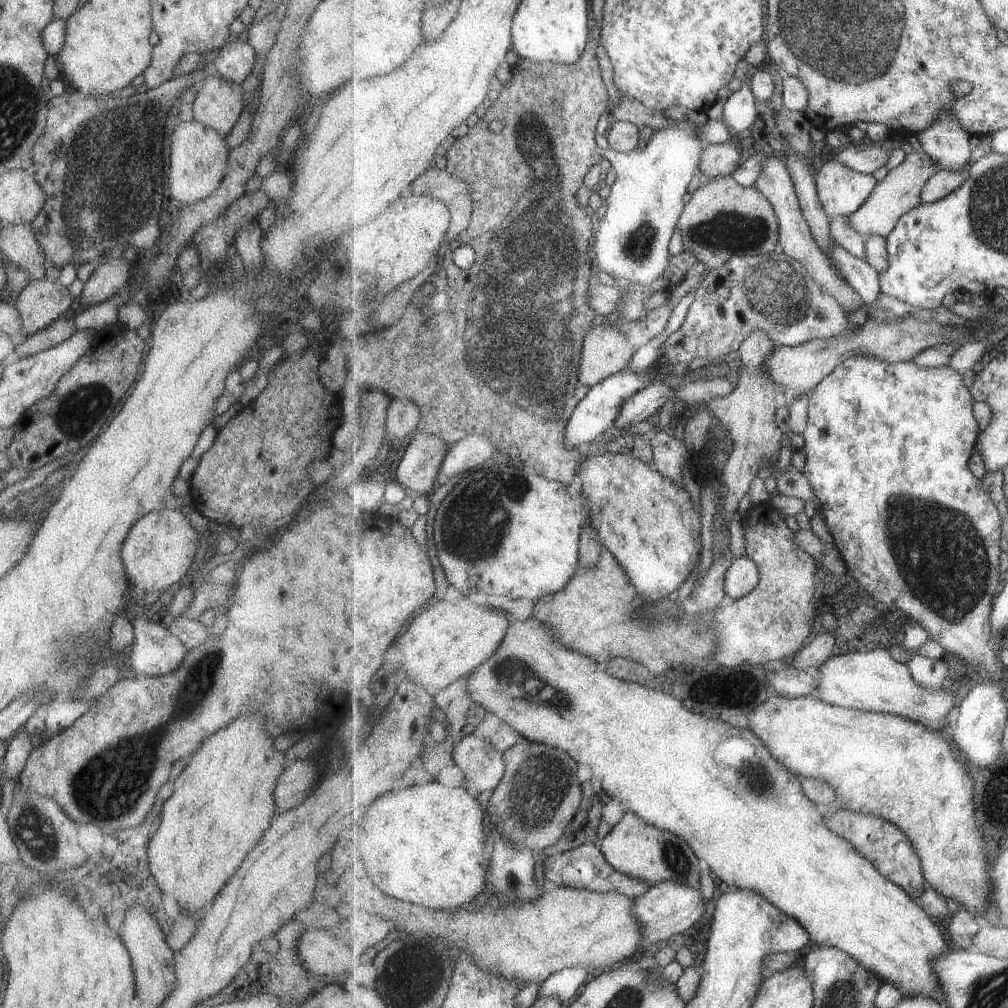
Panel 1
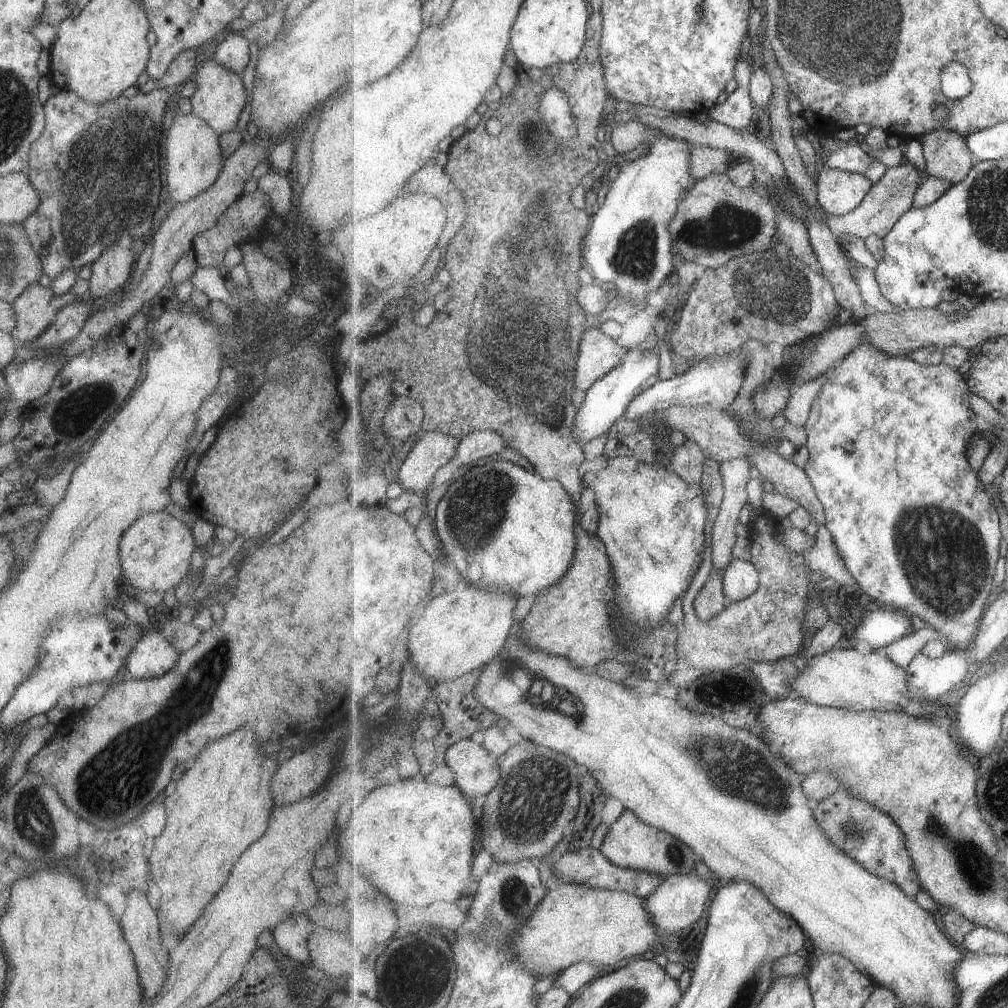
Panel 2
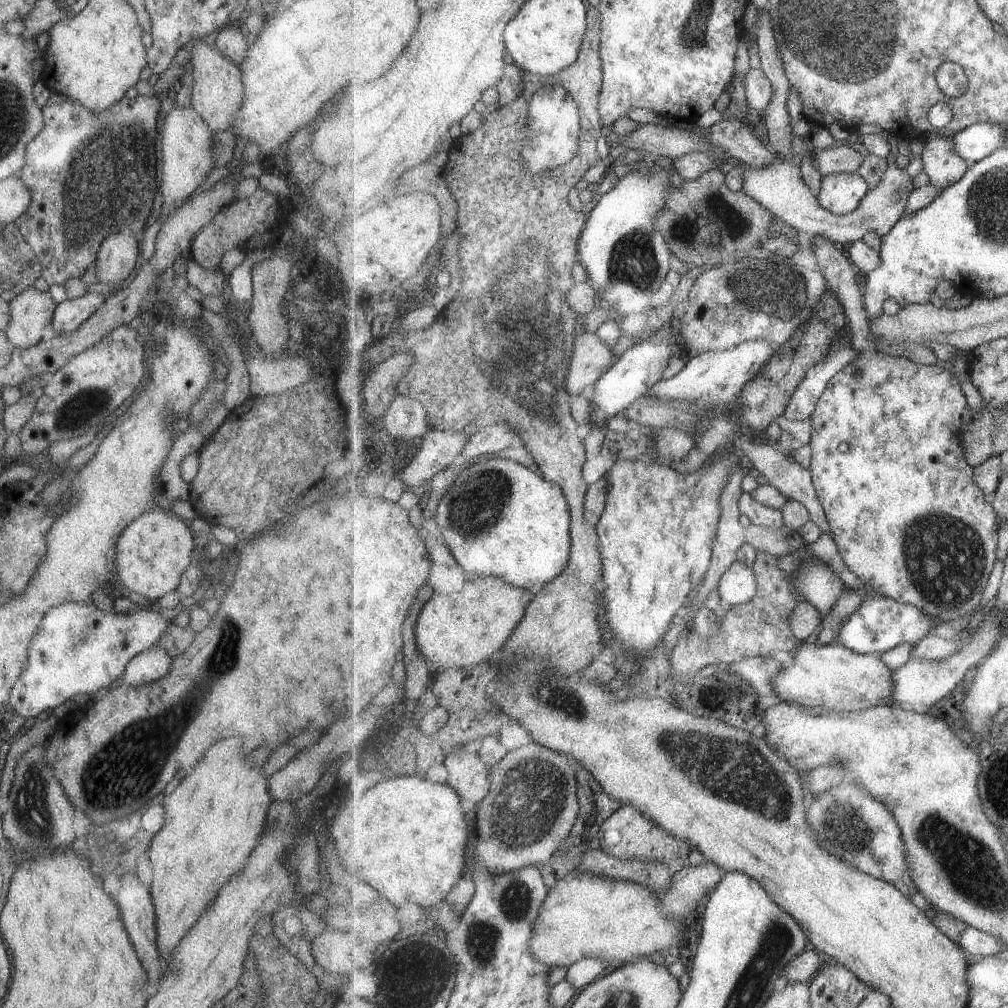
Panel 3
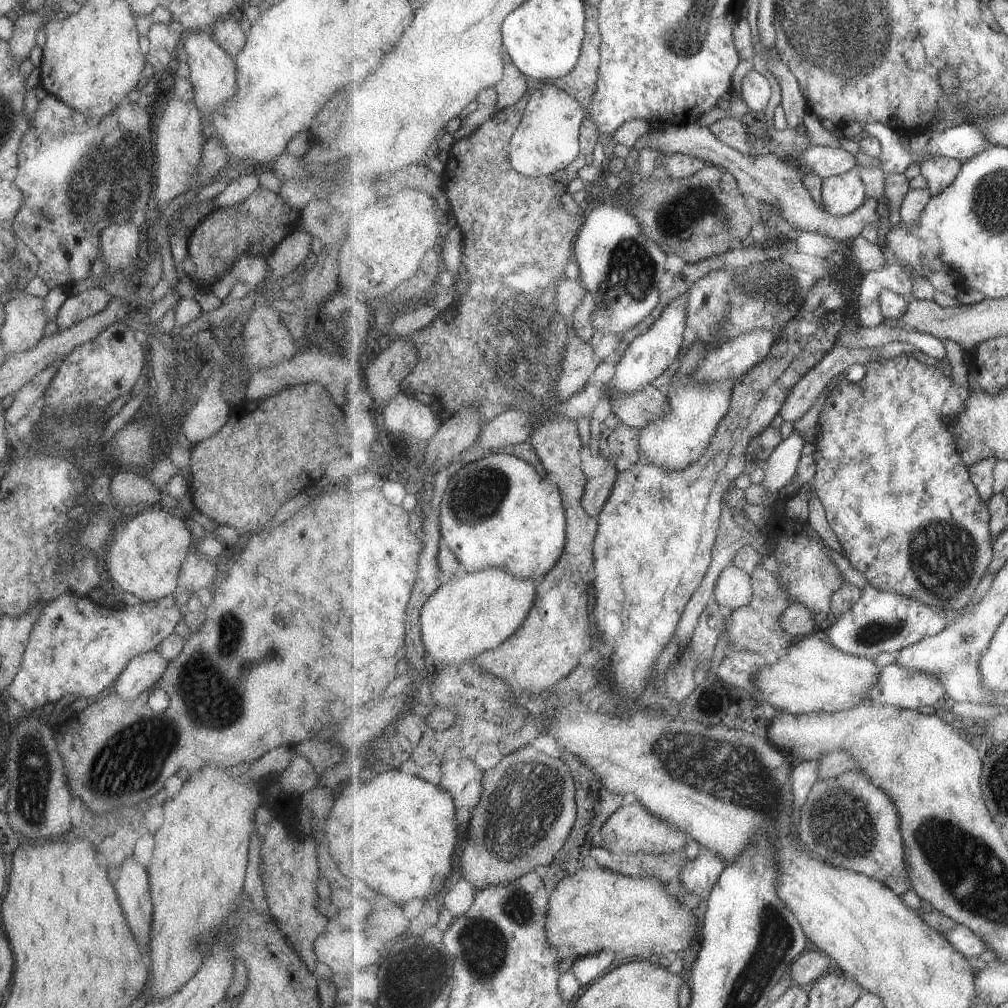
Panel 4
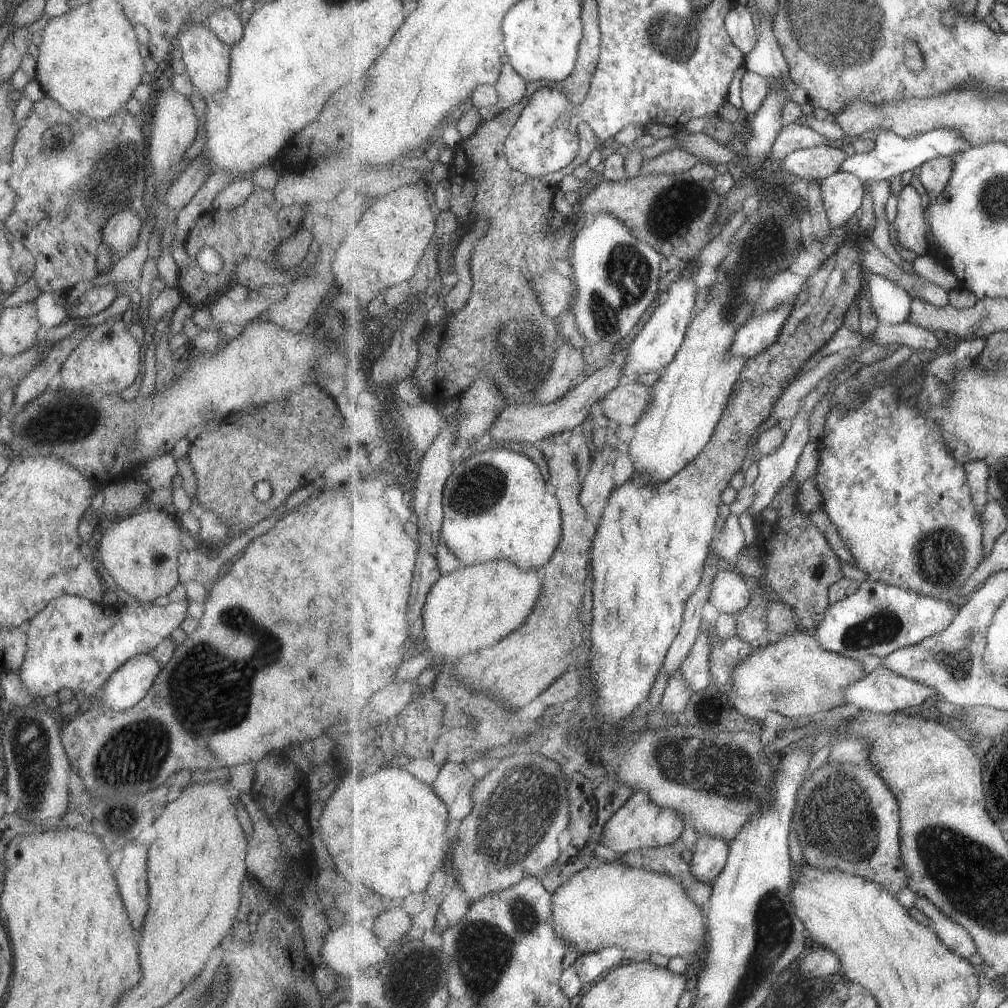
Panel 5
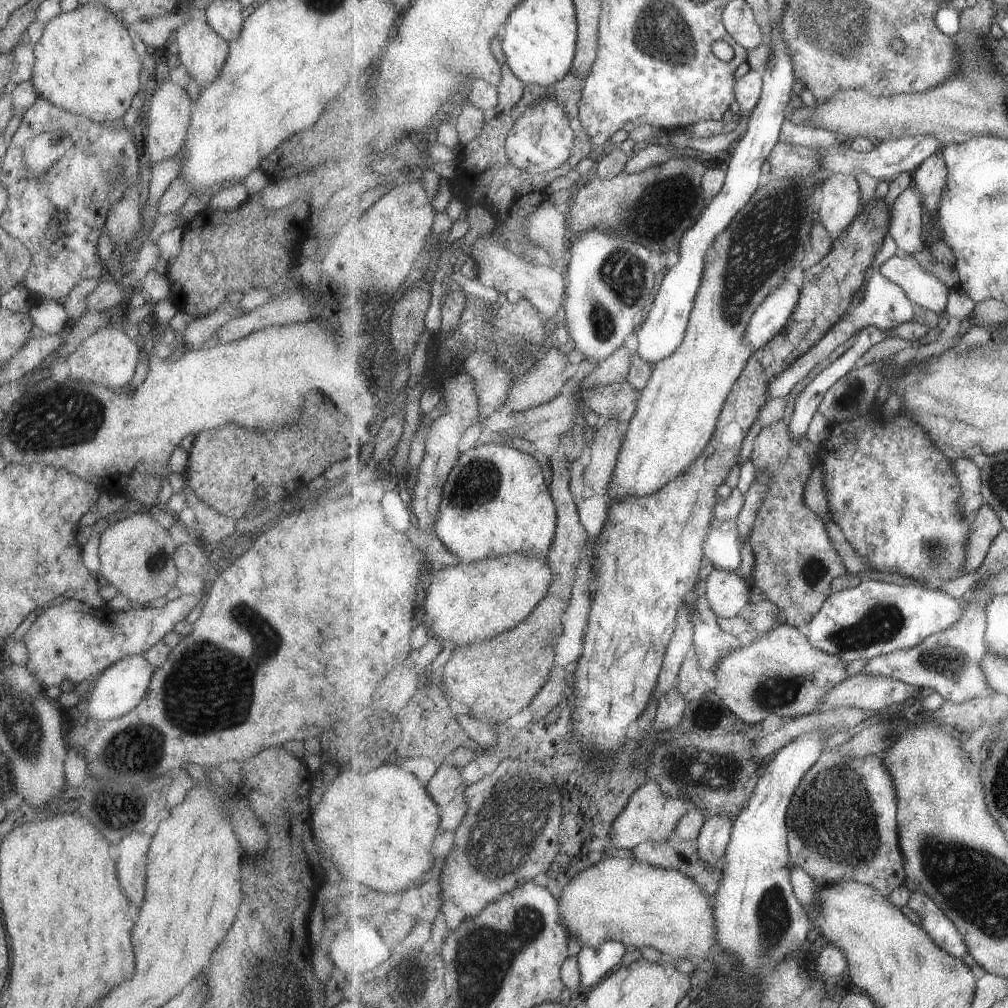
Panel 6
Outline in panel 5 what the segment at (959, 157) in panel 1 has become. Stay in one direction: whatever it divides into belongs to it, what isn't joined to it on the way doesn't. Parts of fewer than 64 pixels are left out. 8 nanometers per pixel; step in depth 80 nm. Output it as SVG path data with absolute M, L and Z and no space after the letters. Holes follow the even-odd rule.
M937 157L922 164L919 178L931 200L935 200L948 186L954 173L954 160L951 157Z

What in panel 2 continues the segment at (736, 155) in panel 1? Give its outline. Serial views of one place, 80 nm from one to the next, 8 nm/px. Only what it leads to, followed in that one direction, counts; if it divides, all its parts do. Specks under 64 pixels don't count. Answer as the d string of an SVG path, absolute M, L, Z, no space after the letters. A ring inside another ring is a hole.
M696 145L692 151L690 174L700 180L711 175L727 173L731 169L732 158L728 150Z

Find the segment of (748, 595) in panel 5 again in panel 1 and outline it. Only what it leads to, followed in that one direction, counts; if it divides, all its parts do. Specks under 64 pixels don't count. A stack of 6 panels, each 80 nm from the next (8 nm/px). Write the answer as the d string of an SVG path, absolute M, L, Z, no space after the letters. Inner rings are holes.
M749 556L735 558L726 574L726 594L733 599L747 596L760 583L760 568Z

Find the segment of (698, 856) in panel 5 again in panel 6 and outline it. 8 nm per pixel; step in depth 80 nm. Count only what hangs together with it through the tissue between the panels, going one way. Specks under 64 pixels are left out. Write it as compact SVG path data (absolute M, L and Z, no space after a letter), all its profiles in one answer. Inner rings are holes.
M726 813L711 817L701 829L698 840L695 842L699 856L707 867L719 871L724 868L724 856L728 851L728 844L732 837L734 822Z

